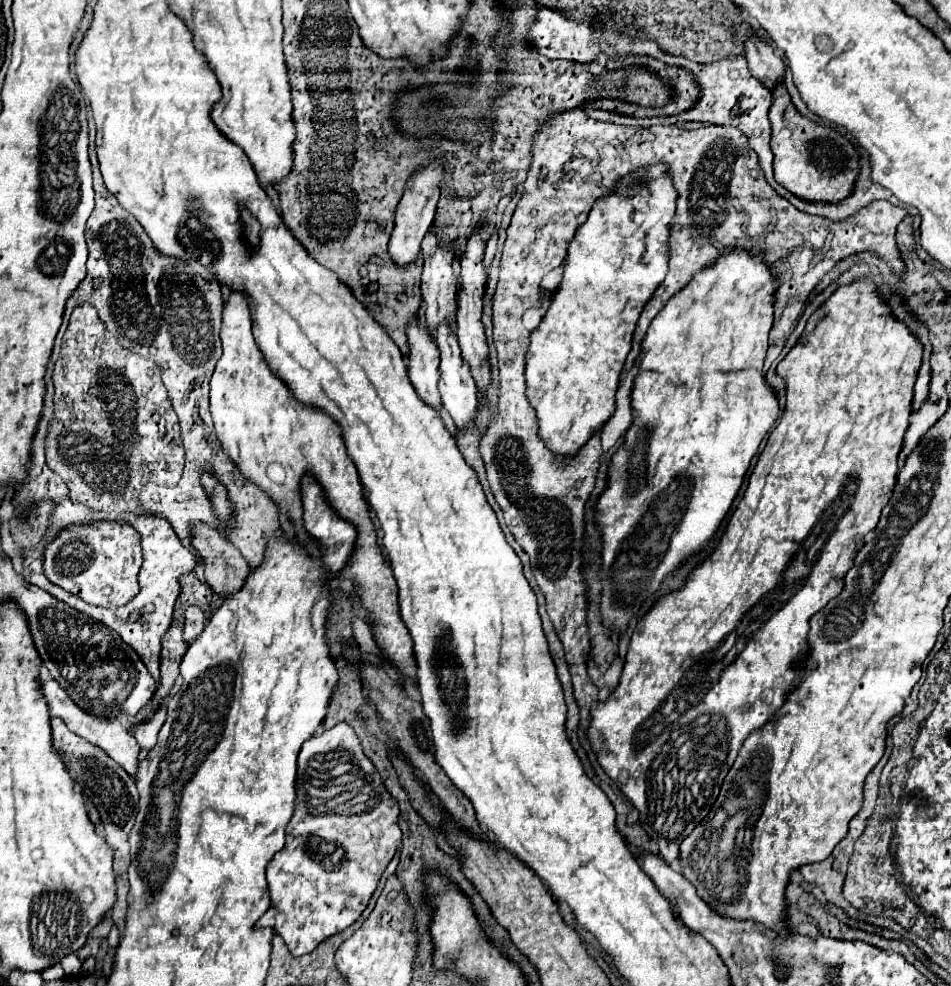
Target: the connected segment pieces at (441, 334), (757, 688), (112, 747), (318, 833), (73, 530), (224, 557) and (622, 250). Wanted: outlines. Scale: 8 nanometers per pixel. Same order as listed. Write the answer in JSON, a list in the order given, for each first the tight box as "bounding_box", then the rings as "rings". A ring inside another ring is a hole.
[{"bounding_box":[436,322,476,428],"rings":[[[444,322],[438,326],[436,344],[440,348],[440,366],[438,366],[440,368],[440,382],[438,382],[438,388],[440,388],[442,404],[448,410],[448,414],[452,416],[454,426],[462,428],[462,426],[470,424],[472,418],[476,416],[476,382],[474,382],[474,378],[472,378],[472,374],[468,370],[468,364],[462,358],[458,338],[456,338],[452,326],[448,326]]]},{"bounding_box":[588,278,924,864],"rings":[[[860,278],[860,280],[854,280],[854,282],[850,282],[850,284],[838,286],[838,288],[832,292],[832,296],[830,296],[830,298],[828,298],[828,300],[826,300],[826,302],[824,302],[824,304],[822,304],[822,306],[808,318],[808,324],[806,324],[804,334],[800,336],[800,340],[796,342],[796,346],[786,354],[786,358],[778,364],[778,374],[786,380],[786,390],[788,390],[786,408],[784,408],[784,414],[782,414],[782,418],[778,420],[776,428],[774,428],[774,430],[770,432],[770,436],[768,436],[768,442],[766,442],[766,446],[764,446],[764,450],[762,450],[762,454],[760,454],[760,458],[758,458],[758,462],[756,462],[756,466],[754,466],[754,470],[752,470],[752,474],[750,474],[748,488],[746,488],[742,500],[738,502],[736,510],[732,512],[732,516],[730,516],[730,520],[728,520],[728,524],[726,524],[726,528],[724,528],[724,532],[722,532],[722,536],[720,536],[720,542],[716,544],[714,552],[712,552],[700,566],[696,566],[696,568],[688,574],[686,584],[684,584],[680,590],[674,590],[674,592],[668,592],[668,594],[660,596],[660,598],[654,602],[654,606],[646,612],[646,616],[638,622],[638,626],[636,626],[636,630],[634,630],[634,634],[632,634],[632,638],[630,638],[630,644],[628,644],[628,654],[626,654],[626,660],[624,660],[624,670],[622,670],[622,676],[620,676],[618,686],[614,688],[614,692],[612,692],[604,702],[596,700],[596,702],[592,704],[592,710],[590,710],[590,726],[588,726],[588,740],[590,740],[590,746],[592,746],[592,750],[594,750],[594,754],[596,754],[598,762],[600,762],[600,766],[604,768],[604,772],[616,782],[616,786],[624,792],[624,796],[626,796],[626,798],[634,804],[634,808],[640,812],[640,826],[646,830],[646,834],[648,834],[652,840],[658,842],[660,856],[662,856],[664,862],[668,862],[668,864],[674,862],[674,860],[678,860],[678,856],[680,856],[680,842],[682,842],[682,840],[696,828],[696,824],[700,824],[700,820],[710,812],[712,804],[714,804],[716,798],[718,798],[716,790],[720,790],[724,776],[728,774],[730,766],[732,766],[734,760],[736,760],[738,750],[742,748],[742,742],[748,738],[748,734],[750,734],[752,730],[762,728],[762,726],[774,716],[774,712],[776,712],[776,710],[782,706],[782,702],[786,700],[788,692],[794,690],[794,686],[798,684],[800,670],[796,668],[796,662],[798,662],[798,660],[804,660],[804,656],[808,654],[808,652],[806,652],[806,650],[808,650],[808,642],[806,642],[806,636],[808,636],[808,620],[810,620],[812,614],[816,614],[818,610],[822,610],[834,596],[840,594],[840,590],[842,590],[842,586],[844,586],[844,576],[846,576],[846,572],[852,568],[856,552],[864,546],[864,536],[866,536],[870,530],[876,528],[876,522],[878,522],[878,518],[880,518],[880,512],[882,512],[882,508],[888,504],[888,500],[890,500],[890,496],[892,496],[892,490],[894,490],[894,484],[896,484],[896,474],[898,474],[898,454],[900,454],[900,450],[902,450],[904,434],[906,434],[906,428],[908,428],[908,418],[910,418],[910,412],[912,412],[912,396],[914,396],[914,388],[912,388],[912,386],[916,384],[918,370],[920,370],[920,364],[922,364],[922,350],[924,350],[924,346],[920,344],[920,340],[910,332],[910,328],[908,328],[906,324],[902,324],[902,322],[892,314],[892,308],[880,298],[878,286],[876,286],[872,280],[868,280],[868,278]],[[702,714],[718,714],[718,716],[722,716],[726,722],[692,722],[694,718],[698,718],[698,716],[702,716]]]},{"bounding_box":[42,680,140,778],"rings":[[[42,680],[42,690],[44,690],[44,698],[50,704],[50,712],[52,716],[58,716],[66,722],[68,730],[72,730],[74,734],[82,736],[84,740],[100,746],[110,758],[114,758],[132,778],[136,778],[136,770],[138,770],[138,752],[140,746],[134,740],[134,734],[130,732],[130,728],[120,720],[120,718],[96,718],[84,710],[80,710],[80,706],[76,706],[72,702],[72,698],[58,686],[58,682],[54,680]]]},{"bounding_box":[256,722,402,956],"rings":[[[344,722],[302,744],[296,792],[296,810],[286,826],[286,844],[272,858],[266,870],[272,904],[256,926],[272,928],[274,934],[284,938],[292,956],[302,956],[312,952],[328,936],[334,936],[354,924],[364,912],[378,888],[382,872],[402,840],[402,830],[398,826],[398,802],[386,790],[374,764],[364,754],[356,732]]]},{"bounding_box":[44,520,142,608],"rings":[[[98,520],[64,528],[44,548],[44,574],[48,580],[84,602],[102,608],[128,604],[138,592],[138,570],[142,566],[140,534],[122,520]]]},{"bounding_box":[190,522,250,598],"rings":[[[196,522],[190,528],[190,540],[204,562],[206,582],[216,594],[226,598],[242,588],[242,582],[250,574],[250,566],[214,526]]]},{"bounding_box":[524,166,676,464],"rings":[[[646,166],[640,170],[634,170],[632,174],[620,178],[620,182],[616,184],[614,192],[598,198],[596,204],[592,206],[588,220],[578,228],[576,236],[572,238],[572,242],[568,244],[568,254],[564,260],[564,274],[562,280],[552,296],[552,302],[544,314],[544,318],[540,320],[538,328],[530,334],[530,346],[528,346],[528,354],[526,354],[526,364],[524,364],[524,376],[526,376],[526,394],[528,394],[528,402],[530,406],[536,410],[536,420],[538,420],[538,436],[540,440],[546,444],[546,448],[554,454],[554,458],[560,464],[566,464],[570,458],[574,458],[578,454],[578,450],[598,432],[602,432],[604,424],[612,418],[614,410],[616,410],[616,390],[620,384],[620,372],[624,368],[626,356],[632,348],[632,336],[636,330],[636,322],[640,318],[640,312],[644,310],[646,302],[650,300],[650,296],[654,294],[654,290],[664,282],[666,272],[668,272],[668,230],[676,212],[676,188],[672,186],[672,176],[668,174],[668,166]]]}]

